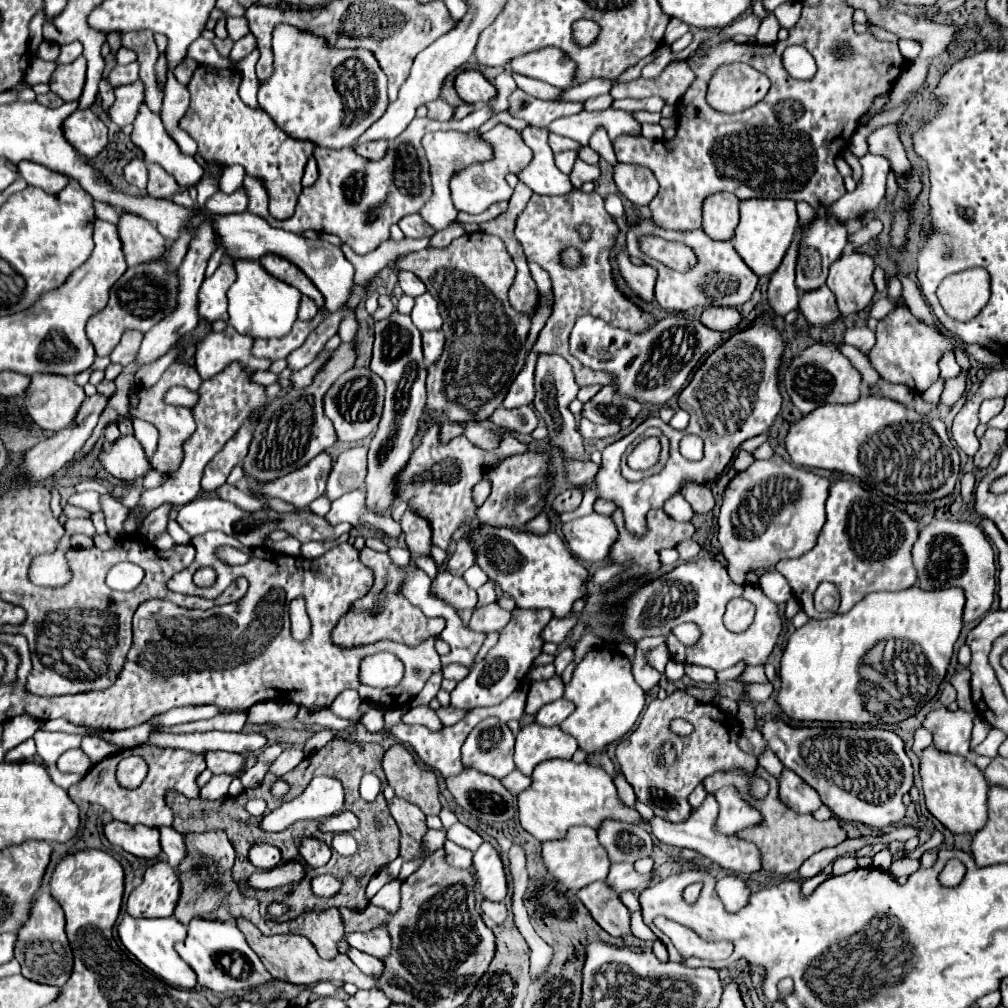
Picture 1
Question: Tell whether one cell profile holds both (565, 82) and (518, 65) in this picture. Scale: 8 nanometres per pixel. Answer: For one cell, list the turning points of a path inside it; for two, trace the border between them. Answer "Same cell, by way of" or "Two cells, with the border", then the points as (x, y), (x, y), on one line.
Same cell, by way of (542, 72)

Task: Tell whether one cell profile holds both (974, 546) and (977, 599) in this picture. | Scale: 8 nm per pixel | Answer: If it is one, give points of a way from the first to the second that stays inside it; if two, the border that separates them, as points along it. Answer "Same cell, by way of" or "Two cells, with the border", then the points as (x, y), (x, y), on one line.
Same cell, by way of (975, 573)

